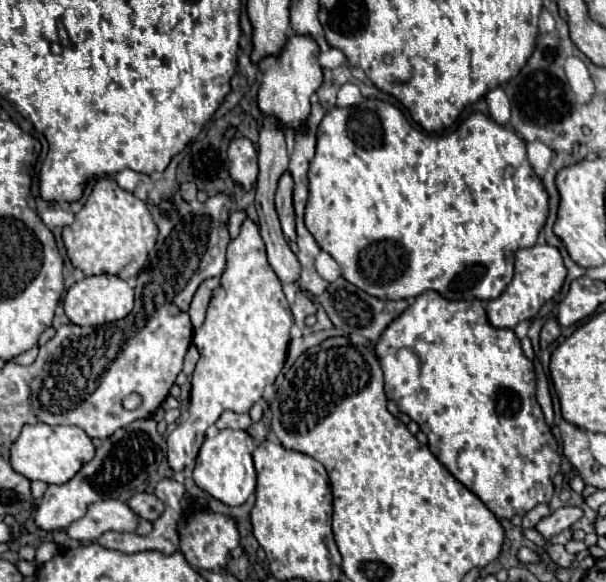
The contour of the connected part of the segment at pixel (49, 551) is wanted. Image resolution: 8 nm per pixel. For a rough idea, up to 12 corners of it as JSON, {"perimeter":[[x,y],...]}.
{"perimeter":[[43,542],[36,550],[35,562],[42,565],[57,555],[60,547]]}

